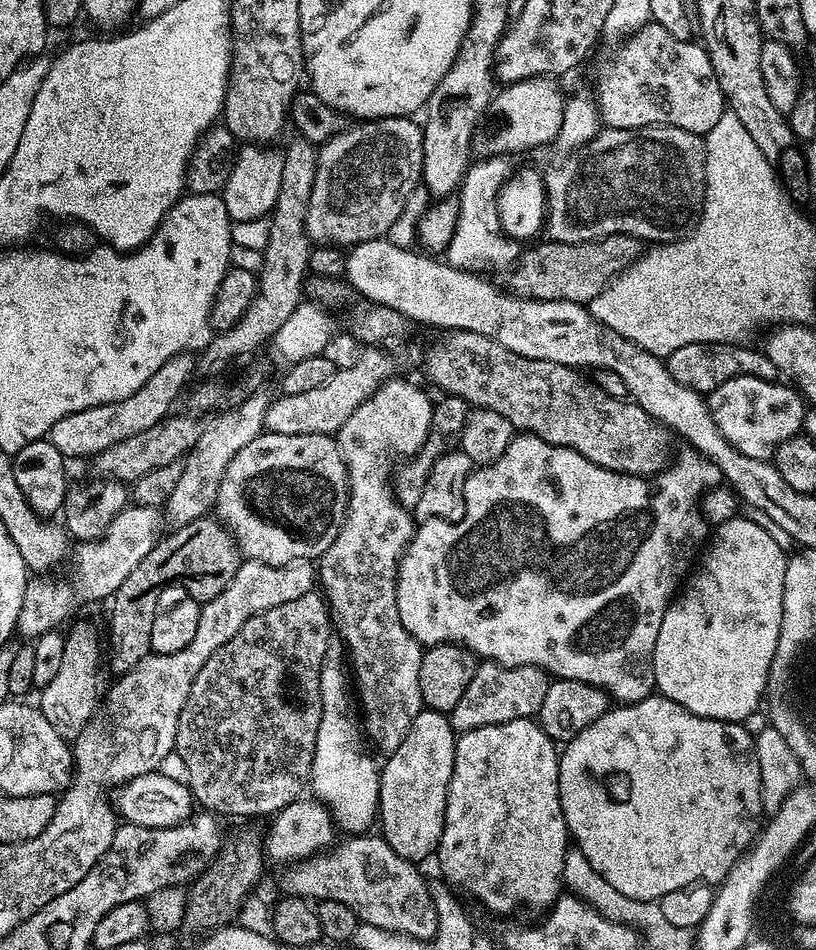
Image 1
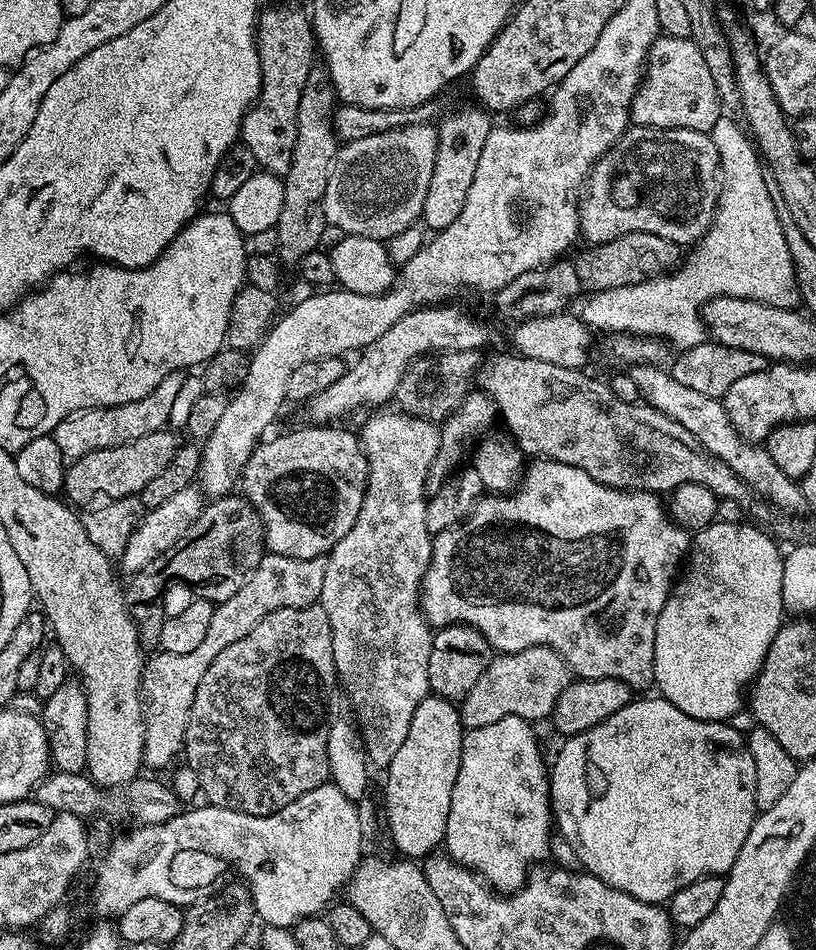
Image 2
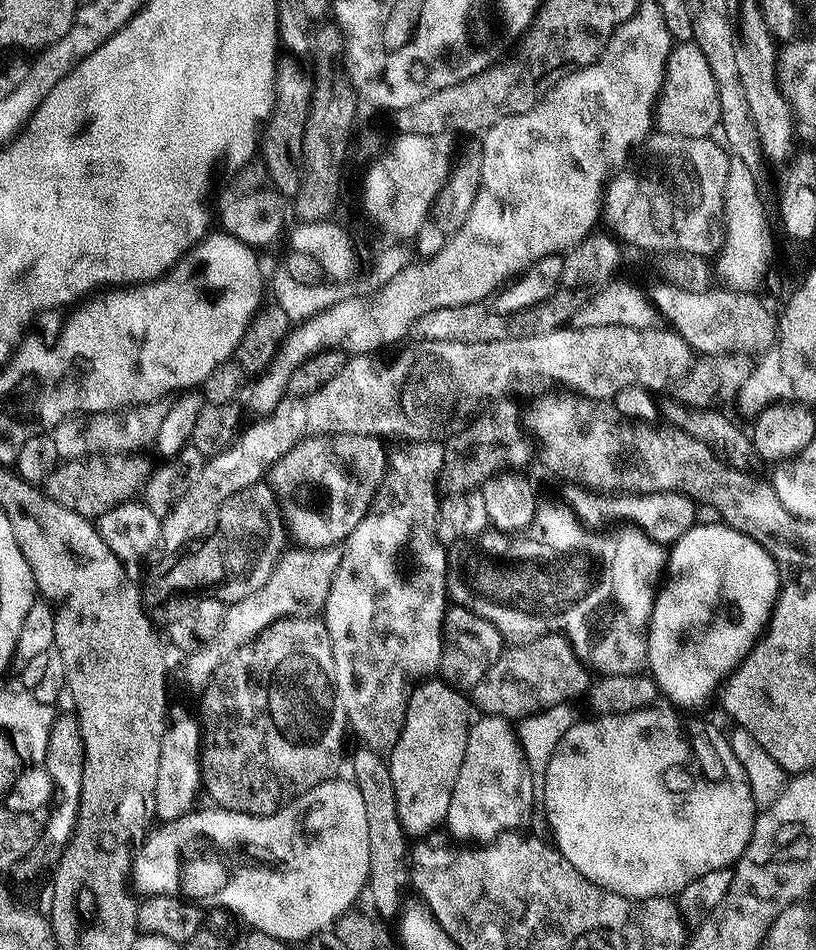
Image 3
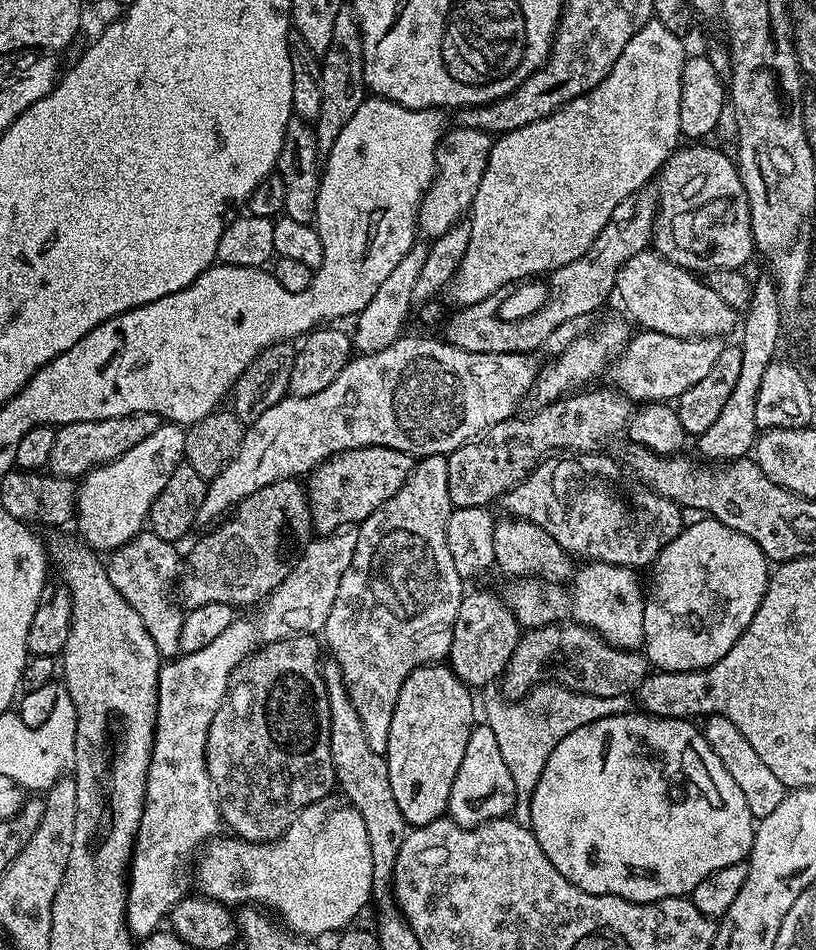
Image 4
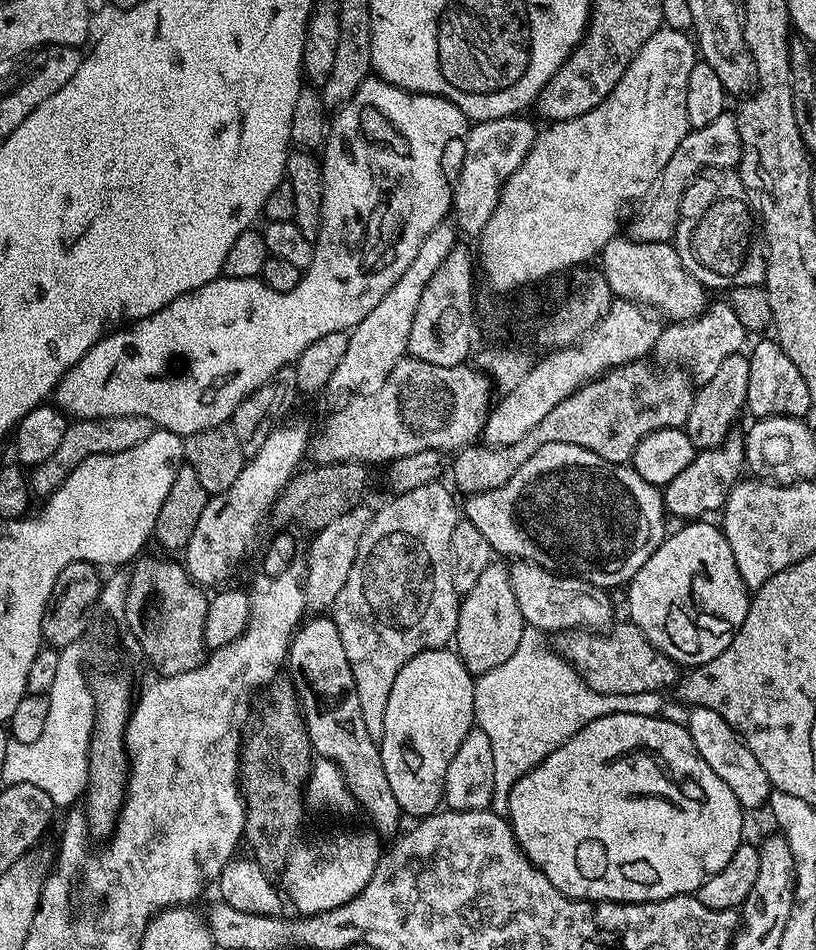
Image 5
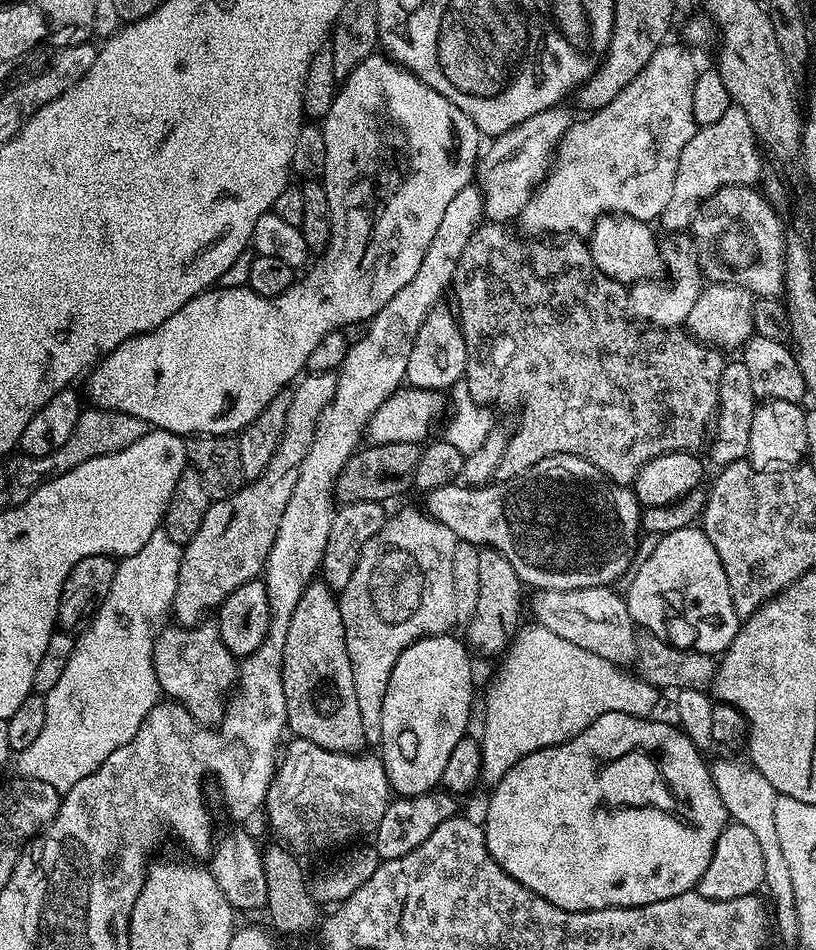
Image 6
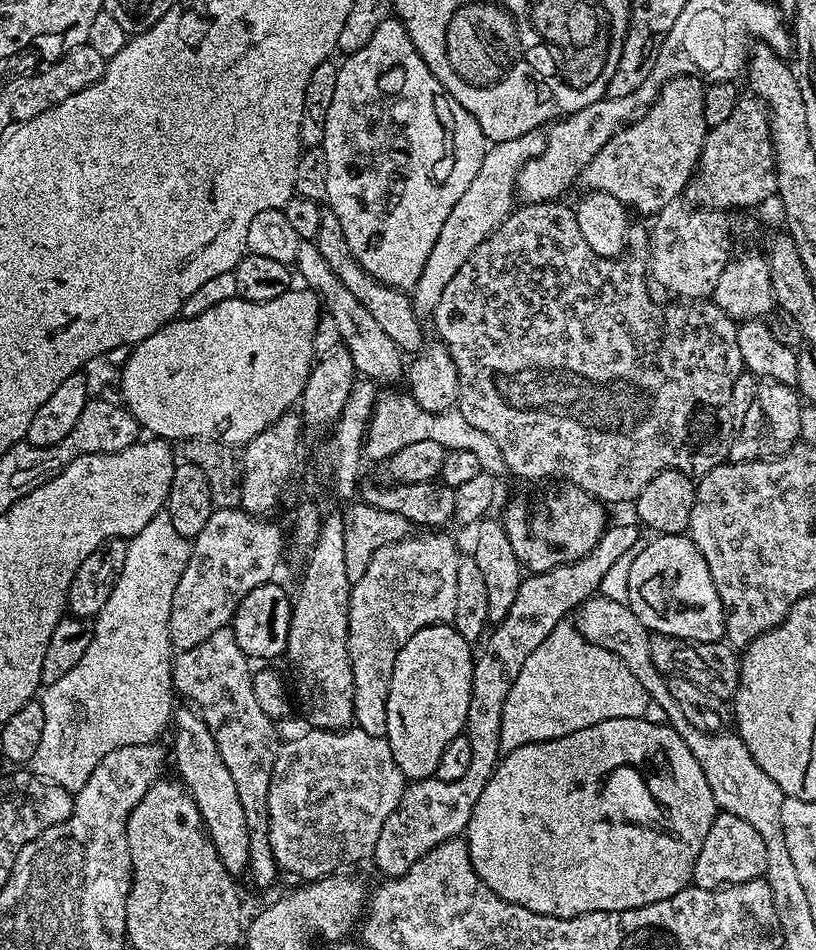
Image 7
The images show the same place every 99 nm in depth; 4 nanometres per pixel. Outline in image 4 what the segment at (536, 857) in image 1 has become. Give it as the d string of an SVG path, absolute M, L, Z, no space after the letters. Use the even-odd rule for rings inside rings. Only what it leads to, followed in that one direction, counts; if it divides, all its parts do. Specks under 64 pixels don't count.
M480 722L473 727L470 742L466 742L466 754L462 754L462 766L454 774L454 786L450 786L450 802L447 815L458 826L473 828L488 820L498 820L509 815L508 812L518 803L514 780L502 762L498 751L498 742L494 739L494 730L487 722Z

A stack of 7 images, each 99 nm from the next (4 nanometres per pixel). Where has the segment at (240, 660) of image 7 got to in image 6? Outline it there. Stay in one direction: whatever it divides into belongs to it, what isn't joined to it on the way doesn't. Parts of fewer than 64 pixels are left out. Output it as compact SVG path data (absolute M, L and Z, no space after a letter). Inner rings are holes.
M205 619L195 628L181 630L179 627L172 626L169 632L161 631L154 642L152 661L160 691L169 701L181 704L200 724L219 725L220 721L224 719L226 701L238 683L238 660L237 657L230 654L230 650L226 650L215 619Z

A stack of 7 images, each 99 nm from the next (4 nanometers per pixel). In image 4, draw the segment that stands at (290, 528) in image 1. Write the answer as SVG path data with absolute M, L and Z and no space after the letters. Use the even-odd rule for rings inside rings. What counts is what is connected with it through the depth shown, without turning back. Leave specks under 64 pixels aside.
M370 446L339 452L315 468L306 480L312 526L317 533L337 532L347 524L360 525L378 506L382 506L410 478L414 458L409 452L390 450L386 446Z

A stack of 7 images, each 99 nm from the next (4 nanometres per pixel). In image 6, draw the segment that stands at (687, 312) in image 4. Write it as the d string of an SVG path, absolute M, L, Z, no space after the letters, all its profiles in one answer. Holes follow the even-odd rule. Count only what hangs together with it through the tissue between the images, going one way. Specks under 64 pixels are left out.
M623 214L601 216L586 240L598 270L625 286L659 277L662 272L662 252L658 247L658 236L656 240L652 228L651 223Z

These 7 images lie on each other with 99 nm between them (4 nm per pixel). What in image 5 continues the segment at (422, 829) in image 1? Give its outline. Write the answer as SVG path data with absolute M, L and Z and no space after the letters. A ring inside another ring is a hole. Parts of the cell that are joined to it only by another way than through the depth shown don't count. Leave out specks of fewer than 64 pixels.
M447 647L435 648L420 652L402 670L398 670L398 678L394 678L394 687L390 690L390 699L386 702L386 726L379 740L382 766L386 766L386 779L390 782L390 790L394 798L398 798L398 806L405 817L423 818L432 815L441 807L446 782L446 766L450 766L458 746L462 746L462 738L474 726L474 686L475 679L466 666L460 661L455 651Z

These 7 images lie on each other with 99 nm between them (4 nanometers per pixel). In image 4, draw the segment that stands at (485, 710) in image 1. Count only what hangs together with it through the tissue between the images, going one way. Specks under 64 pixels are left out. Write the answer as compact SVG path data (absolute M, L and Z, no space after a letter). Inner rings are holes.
M567 623L544 624L541 628L527 629L521 635L518 646L514 646L514 654L510 654L510 662L504 668L504 675L498 681L498 688L504 691L501 692L503 699L520 699L541 683L551 668L559 664L572 671L572 691L602 698L635 693L641 682L650 675L650 665L643 651L615 648L584 624Z

